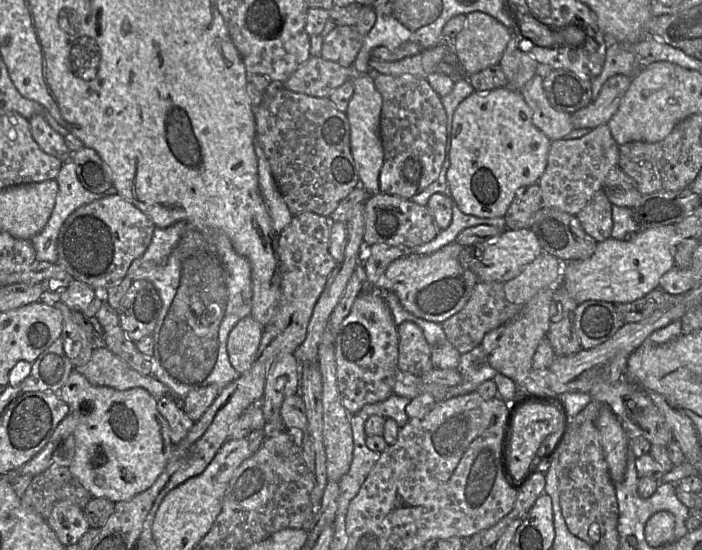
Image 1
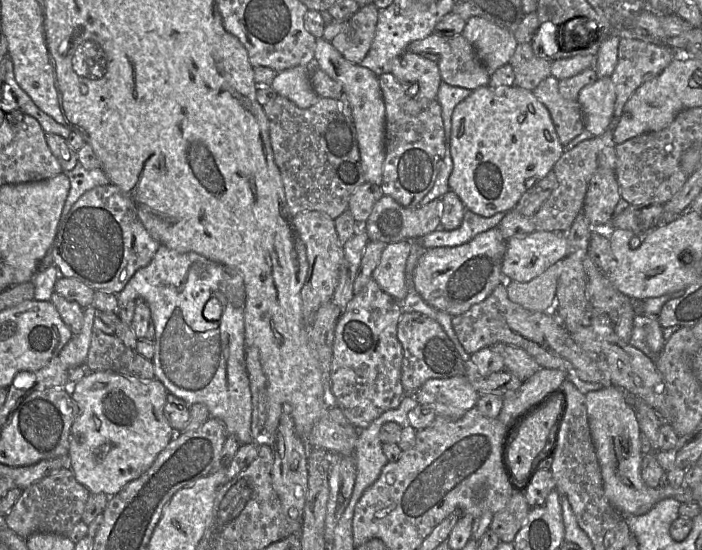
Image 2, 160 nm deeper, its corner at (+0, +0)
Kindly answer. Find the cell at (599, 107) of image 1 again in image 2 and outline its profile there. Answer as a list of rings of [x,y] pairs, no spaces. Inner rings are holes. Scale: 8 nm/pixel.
[[[620,39],[618,62],[611,75],[616,100],[614,117],[620,117],[633,93],[651,81],[675,59],[673,47],[638,39]]]

